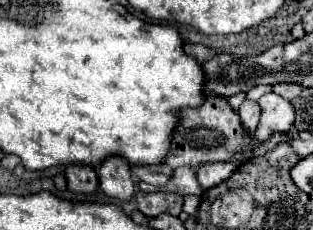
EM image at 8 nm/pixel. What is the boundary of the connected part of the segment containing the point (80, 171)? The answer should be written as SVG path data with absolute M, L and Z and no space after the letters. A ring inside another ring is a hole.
M68 166L66 180L72 194L94 194L98 188L96 170L90 166Z

